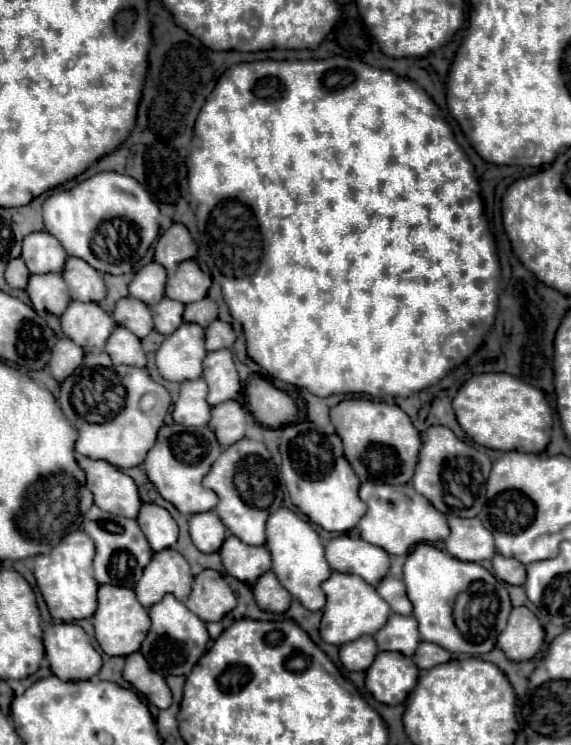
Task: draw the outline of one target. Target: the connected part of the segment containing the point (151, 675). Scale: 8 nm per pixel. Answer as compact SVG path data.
M134 652L126 658L124 680L130 682L140 694L146 696L146 700L150 704L154 704L160 710L168 708L172 704L172 694L170 694L166 680L146 664L146 660L140 652Z

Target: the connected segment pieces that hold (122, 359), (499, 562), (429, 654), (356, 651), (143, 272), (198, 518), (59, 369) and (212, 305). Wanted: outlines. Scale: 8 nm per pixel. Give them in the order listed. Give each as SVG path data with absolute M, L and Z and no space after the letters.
M116 326L106 342L106 352L114 360L114 364L126 364L126 366L146 366L146 354L140 346L140 338L134 336L128 328Z
M494 554L492 558L494 574L498 580L504 580L508 584L524 584L526 580L526 566L514 558L506 558L502 554Z
M420 642L418 652L414 654L414 662L418 668L434 668L438 664L444 664L452 658L450 652L446 652L442 646L432 642Z
M360 636L340 646L340 662L346 670L366 670L378 654L374 636Z
M150 262L136 272L128 290L132 298L138 298L144 304L154 306L158 304L158 300L164 298L164 286L166 286L166 270L160 264Z
M214 510L194 514L190 518L190 536L196 548L202 552L218 552L226 538L226 528Z
M60 338L54 344L54 352L48 364L48 372L58 380L66 380L66 376L70 376L70 372L74 372L74 368L78 368L78 364L82 364L84 358L84 350L78 348L78 344L74 344L70 338Z
M208 296L198 302L188 304L184 312L184 322L194 322L194 324L200 324L202 328L206 328L216 318L218 318L218 304L210 300Z

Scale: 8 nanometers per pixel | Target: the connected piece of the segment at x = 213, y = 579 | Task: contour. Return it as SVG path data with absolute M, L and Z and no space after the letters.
M204 570L194 578L192 594L184 602L200 620L218 622L236 606L228 582L216 570Z

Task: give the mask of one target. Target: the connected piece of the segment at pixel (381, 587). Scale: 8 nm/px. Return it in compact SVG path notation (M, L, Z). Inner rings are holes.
M386 576L380 584L378 584L378 594L390 604L394 614L402 614L402 616L410 616L412 614L412 604L406 596L406 586L402 580Z

